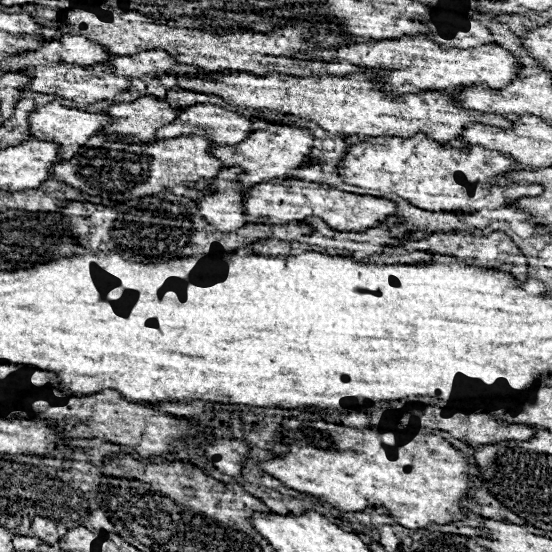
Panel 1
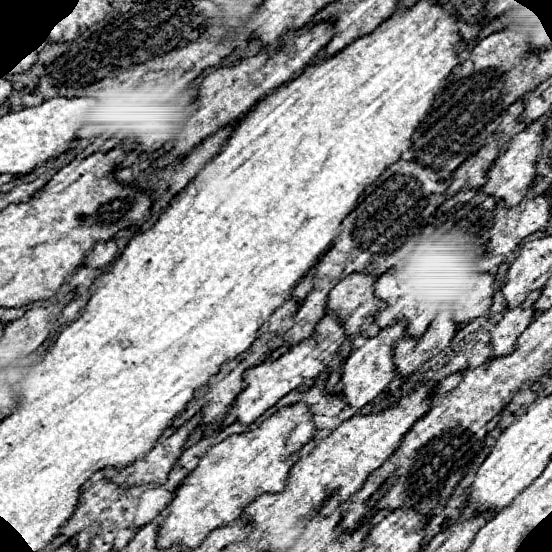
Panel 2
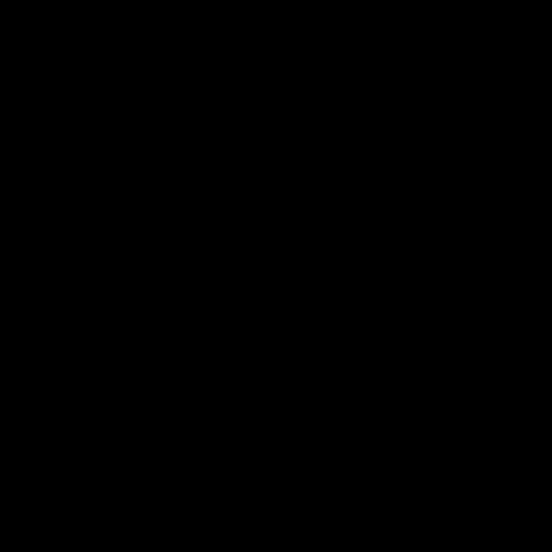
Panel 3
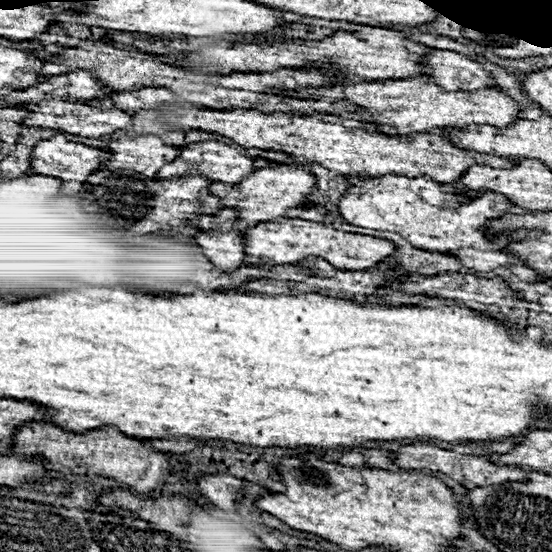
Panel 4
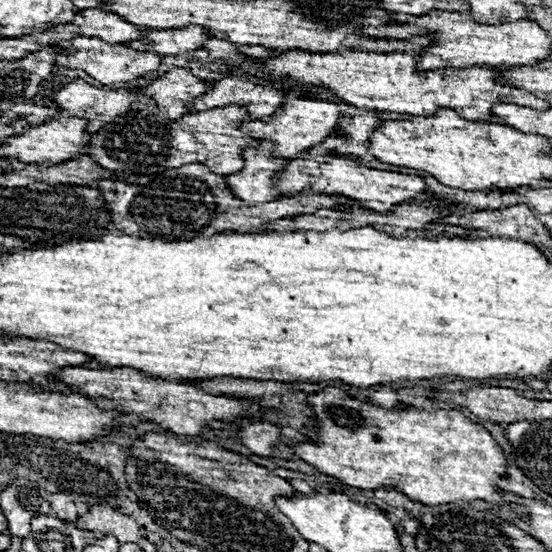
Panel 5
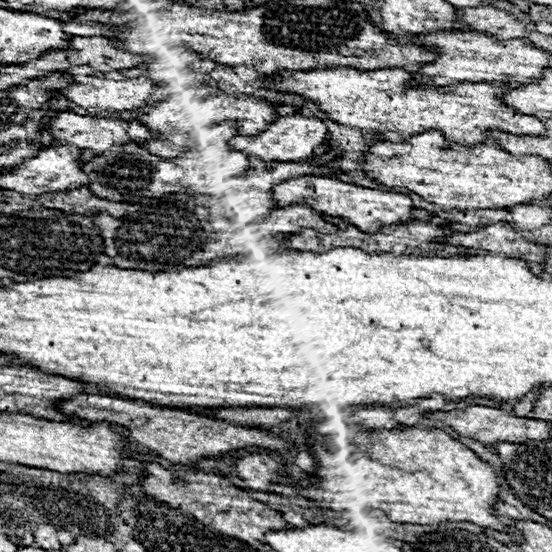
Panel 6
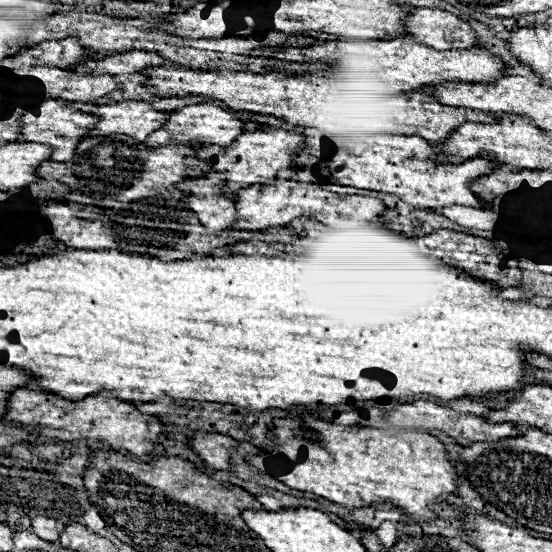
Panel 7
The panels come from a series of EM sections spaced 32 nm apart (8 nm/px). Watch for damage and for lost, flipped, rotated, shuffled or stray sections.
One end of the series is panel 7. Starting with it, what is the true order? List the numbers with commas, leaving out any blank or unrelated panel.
7, 4, 1, 5, 2, 6

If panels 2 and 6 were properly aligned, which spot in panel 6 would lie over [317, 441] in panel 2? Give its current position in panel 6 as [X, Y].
[372, 132]

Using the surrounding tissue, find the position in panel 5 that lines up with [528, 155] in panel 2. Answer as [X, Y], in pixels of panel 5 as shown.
[39, 140]

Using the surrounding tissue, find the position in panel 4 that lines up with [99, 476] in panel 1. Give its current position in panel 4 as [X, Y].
[99, 511]

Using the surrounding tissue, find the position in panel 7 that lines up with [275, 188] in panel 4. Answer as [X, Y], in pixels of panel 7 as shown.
[269, 149]

